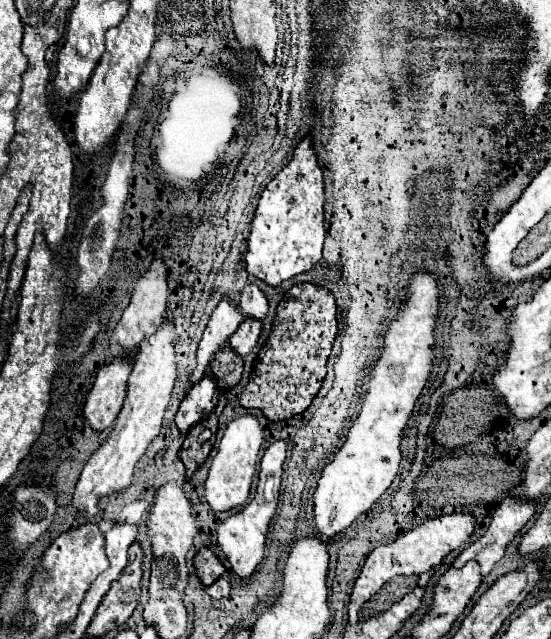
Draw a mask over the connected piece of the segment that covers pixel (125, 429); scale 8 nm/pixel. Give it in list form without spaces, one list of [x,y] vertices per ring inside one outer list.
[[[164,320],[162,328],[148,336],[144,346],[134,356],[132,374],[128,378],[128,392],[124,398],[122,412],[118,414],[116,426],[110,432],[106,444],[102,444],[88,464],[84,466],[80,480],[76,484],[74,492],[74,506],[78,512],[86,512],[86,518],[94,518],[98,512],[98,500],[110,492],[122,490],[132,484],[132,474],[138,458],[144,454],[146,446],[158,436],[162,426],[162,416],[170,400],[172,386],[176,382],[176,358],[174,358],[174,342],[176,334],[172,332],[172,326]]]

